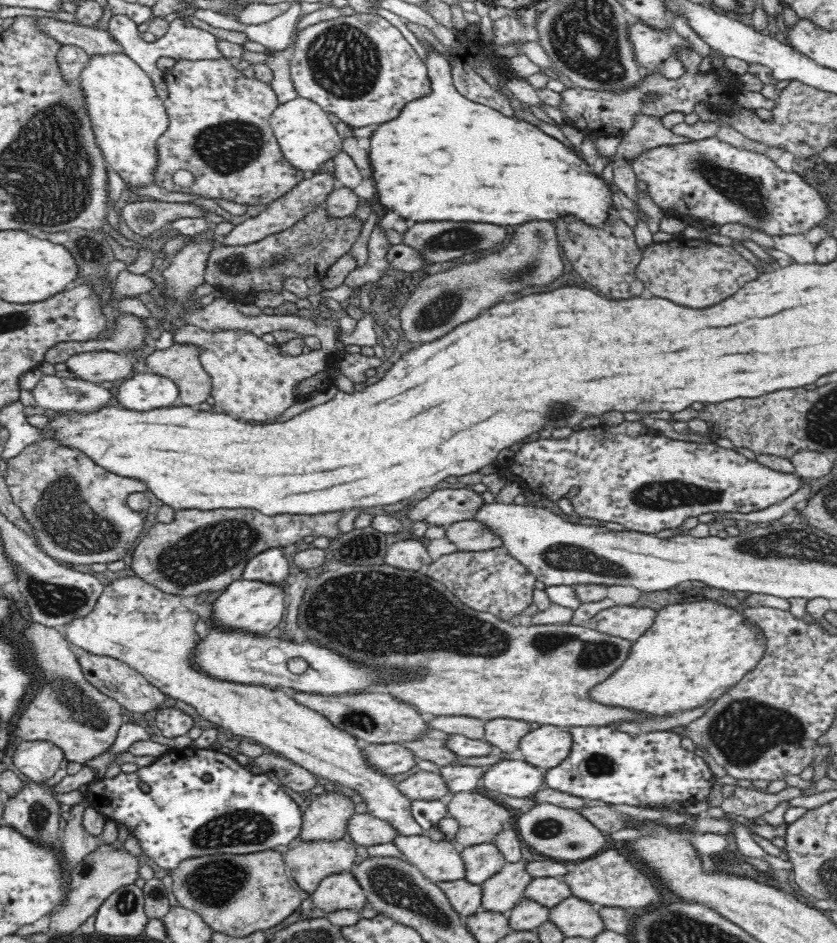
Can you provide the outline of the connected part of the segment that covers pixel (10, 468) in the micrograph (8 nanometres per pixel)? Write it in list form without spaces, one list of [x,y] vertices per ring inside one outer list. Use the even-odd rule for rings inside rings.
[[[55,437],[36,440],[24,446],[20,454],[7,460],[6,474],[3,476],[8,485],[14,505],[20,508],[28,523],[36,533],[37,544],[47,556],[56,561],[65,561],[74,565],[94,563],[108,564],[123,559],[132,543],[141,536],[148,512],[133,512],[127,505],[128,494],[148,490],[142,480],[124,478],[112,472],[98,468],[91,458],[77,448],[61,444]],[[132,486],[134,490],[126,492],[124,488]]]

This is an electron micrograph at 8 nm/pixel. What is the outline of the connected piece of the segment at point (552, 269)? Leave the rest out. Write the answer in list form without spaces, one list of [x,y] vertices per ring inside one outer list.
[[[544,220],[522,224],[506,248],[499,252],[492,252],[478,261],[427,276],[401,308],[400,322],[404,336],[414,344],[438,340],[459,324],[467,323],[476,318],[485,309],[495,305],[496,302],[499,303],[507,299],[511,293],[516,293],[526,286],[546,286],[554,278],[558,278],[562,272],[564,272],[564,264],[562,263],[561,246],[558,242],[555,224],[544,222]]]

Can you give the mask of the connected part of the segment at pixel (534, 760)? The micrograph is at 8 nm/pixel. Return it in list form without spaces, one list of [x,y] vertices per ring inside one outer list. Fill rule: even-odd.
[[[541,725],[524,735],[519,749],[524,760],[546,772],[560,764],[571,751],[573,743],[569,729],[554,725]]]

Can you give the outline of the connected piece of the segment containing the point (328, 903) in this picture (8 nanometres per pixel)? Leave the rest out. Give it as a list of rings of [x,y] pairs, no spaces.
[[[351,871],[326,876],[310,897],[326,913],[346,908],[361,911],[367,902],[364,889]]]

